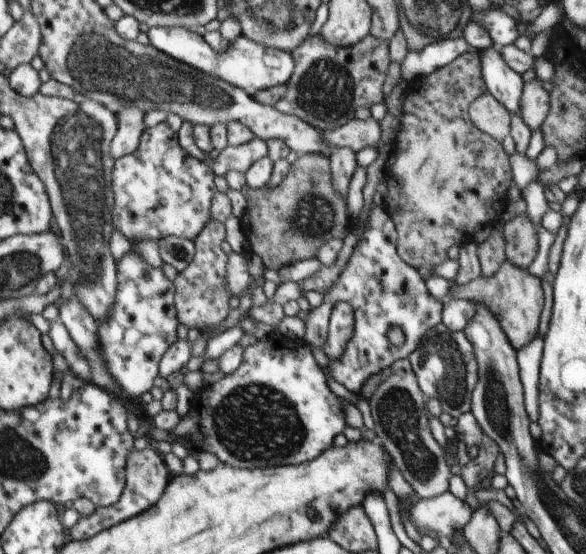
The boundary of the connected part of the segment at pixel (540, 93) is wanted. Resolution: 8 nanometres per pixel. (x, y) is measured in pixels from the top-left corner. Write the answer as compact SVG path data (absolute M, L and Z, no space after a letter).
M535 79L524 84L519 108L519 115L531 132L542 128L550 110L549 93L543 88L542 80Z

